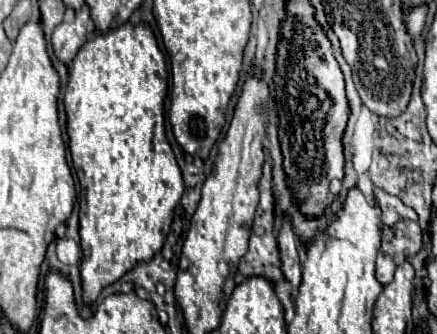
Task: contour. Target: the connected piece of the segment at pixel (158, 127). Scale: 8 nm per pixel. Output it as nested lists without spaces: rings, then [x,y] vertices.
[[[122,24],[106,34],[96,32],[70,64],[64,106],[68,114],[70,154],[82,170],[80,246],[84,300],[94,302],[100,290],[116,282],[138,262],[148,262],[162,248],[172,224],[174,208],[182,198],[184,182],[164,130],[164,100],[168,92],[166,60],[146,24]]]

